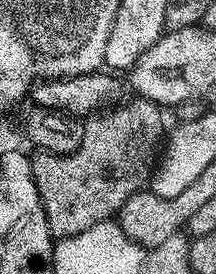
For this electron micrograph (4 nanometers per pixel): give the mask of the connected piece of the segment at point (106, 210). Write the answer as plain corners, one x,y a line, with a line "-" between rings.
133,97
130,103
125,103
122,107
117,106
110,106
108,109
102,110
96,117
84,120
81,127
81,140
71,154
37,153
34,154
35,157
32,156
33,184
40,199
40,207
45,215
49,234
54,240
78,235
91,229
96,223
106,222
120,211
126,200
142,190
143,184
150,174
151,159
149,163
149,154
152,153
153,146
157,143
158,104
152,103
150,99

